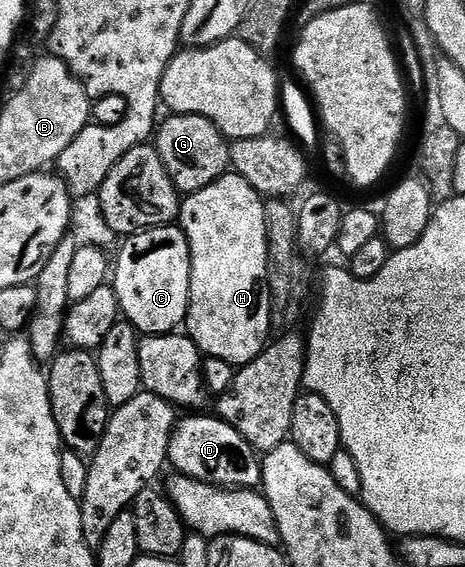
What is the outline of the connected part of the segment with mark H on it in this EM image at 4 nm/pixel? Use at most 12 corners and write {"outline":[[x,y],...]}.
{"outline":[[224,174],[182,201],[186,335],[236,366],[273,336],[264,197]]}

